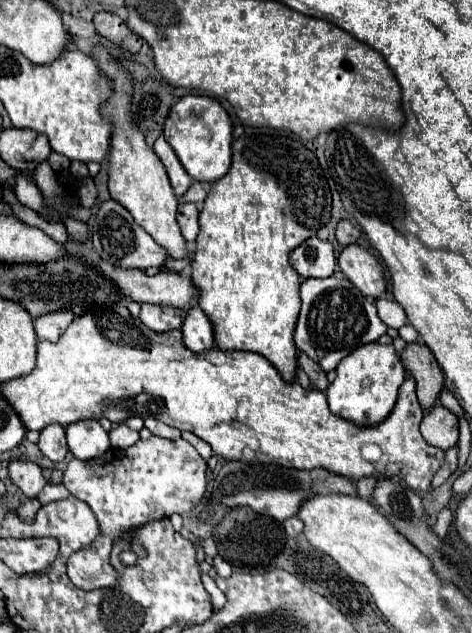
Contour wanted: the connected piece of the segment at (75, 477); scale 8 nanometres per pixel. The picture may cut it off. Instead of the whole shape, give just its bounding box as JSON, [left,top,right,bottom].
[63,437,207,589]

